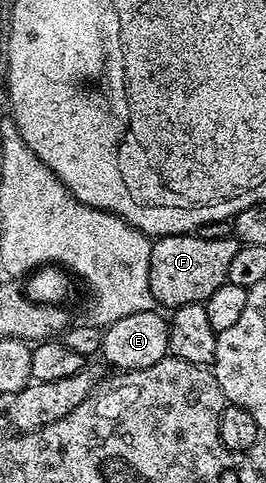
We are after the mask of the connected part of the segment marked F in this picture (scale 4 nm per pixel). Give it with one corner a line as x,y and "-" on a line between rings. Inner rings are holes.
197,233
166,235
155,238
150,245
148,281
155,304
173,309
189,303
205,303
228,277
228,265
239,249
237,239
202,240

